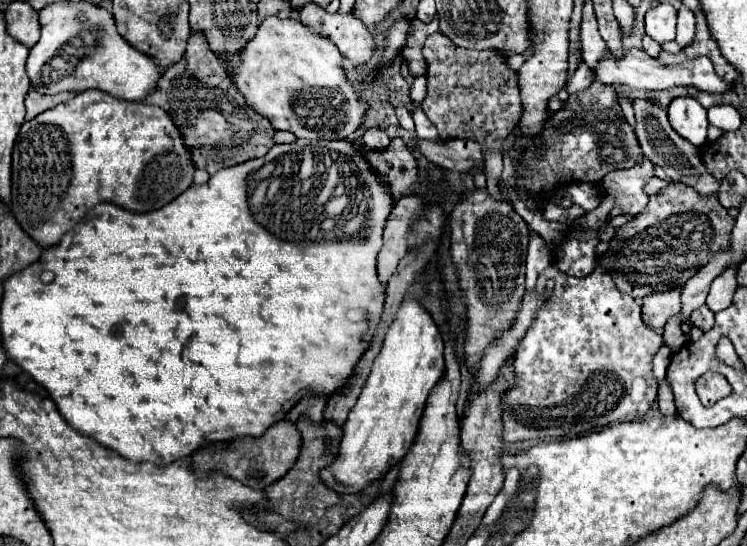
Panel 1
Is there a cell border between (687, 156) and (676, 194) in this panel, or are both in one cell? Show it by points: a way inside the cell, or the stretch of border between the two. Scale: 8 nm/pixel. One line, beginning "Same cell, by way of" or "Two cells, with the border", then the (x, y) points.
Two cells, with the border (672, 182), (681, 182), (682, 184), (694, 186), (694, 188), (704, 196), (711, 196), (712, 194), (717, 195)

